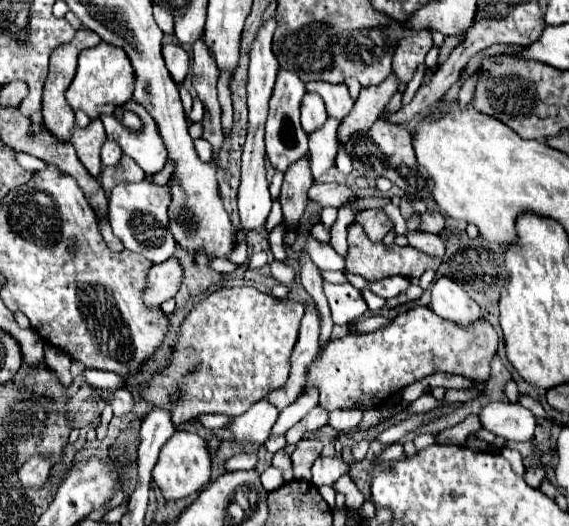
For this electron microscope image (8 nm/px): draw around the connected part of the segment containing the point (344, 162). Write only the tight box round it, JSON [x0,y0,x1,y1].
[336,147,352,175]

